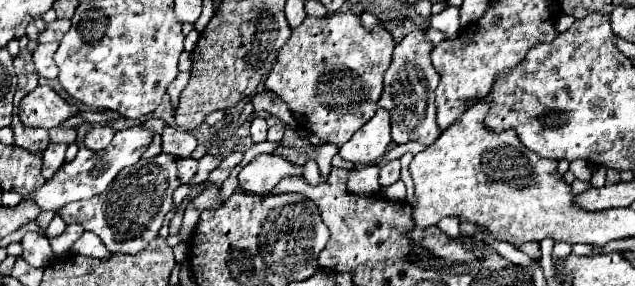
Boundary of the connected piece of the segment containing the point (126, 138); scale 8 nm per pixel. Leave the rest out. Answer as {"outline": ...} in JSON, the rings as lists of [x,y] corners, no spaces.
{"outline":[[[134,125],[130,129],[124,129],[124,131],[118,131],[112,139],[112,143],[102,149],[102,151],[92,151],[92,149],[86,149],[86,147],[80,147],[78,155],[70,161],[70,163],[64,163],[62,169],[50,179],[46,181],[42,187],[38,187],[34,191],[36,195],[36,205],[42,209],[42,211],[54,211],[54,209],[60,209],[62,205],[68,205],[72,201],[82,201],[82,199],[92,199],[94,195],[100,195],[108,185],[110,181],[128,165],[134,165],[140,161],[142,153],[148,149],[150,141],[154,137],[154,131],[146,129],[144,125]]]}

